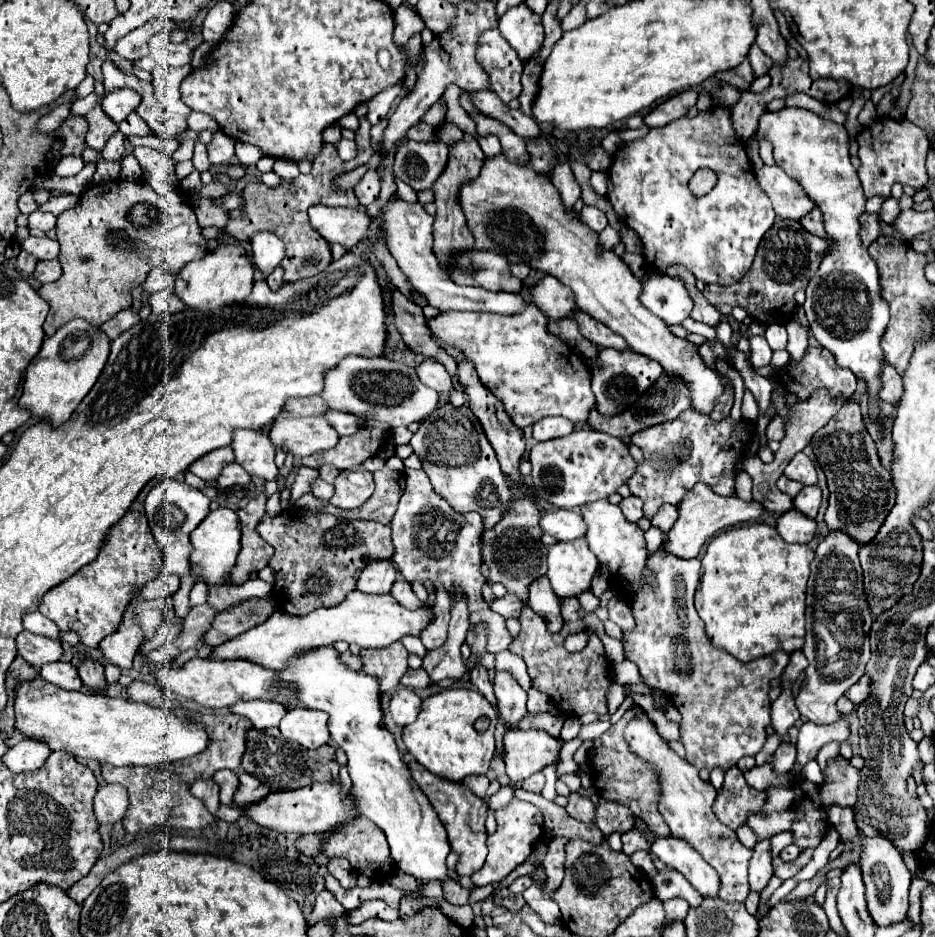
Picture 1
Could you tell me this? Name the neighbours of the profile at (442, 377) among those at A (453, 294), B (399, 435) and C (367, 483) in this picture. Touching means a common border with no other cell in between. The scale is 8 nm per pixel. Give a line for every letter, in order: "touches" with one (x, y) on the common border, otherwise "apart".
A: apart
B: apart
C: apart

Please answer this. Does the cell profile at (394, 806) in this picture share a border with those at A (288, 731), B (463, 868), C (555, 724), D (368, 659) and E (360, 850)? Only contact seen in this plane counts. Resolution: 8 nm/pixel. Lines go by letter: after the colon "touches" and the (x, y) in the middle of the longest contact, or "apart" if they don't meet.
A: touches (327, 721)
B: touches (430, 805)
C: apart
D: touches (375, 678)
E: touches (383, 834)

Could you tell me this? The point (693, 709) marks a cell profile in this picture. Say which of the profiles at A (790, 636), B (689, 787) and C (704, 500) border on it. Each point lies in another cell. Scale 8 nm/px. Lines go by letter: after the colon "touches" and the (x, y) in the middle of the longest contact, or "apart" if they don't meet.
A: touches (708, 637)
B: touches (691, 764)
C: touches (677, 555)

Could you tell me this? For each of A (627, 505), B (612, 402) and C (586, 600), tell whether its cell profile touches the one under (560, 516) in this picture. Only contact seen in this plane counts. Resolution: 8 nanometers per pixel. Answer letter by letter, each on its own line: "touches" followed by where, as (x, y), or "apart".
A: apart
B: apart
C: apart

